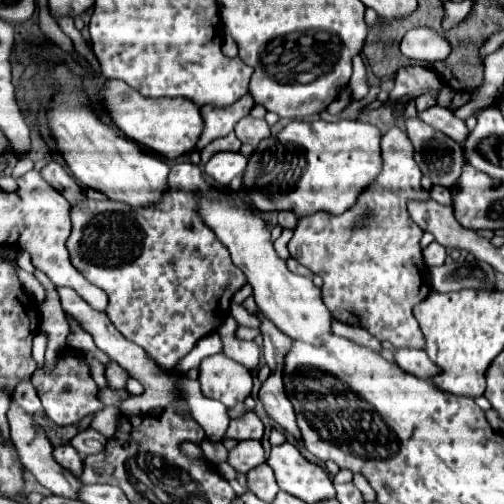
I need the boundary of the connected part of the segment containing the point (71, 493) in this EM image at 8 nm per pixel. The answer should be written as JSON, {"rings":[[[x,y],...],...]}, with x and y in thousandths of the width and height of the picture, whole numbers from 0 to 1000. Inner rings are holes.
{"rings":[[[22,794],[22,806],[18,806],[18,817],[14,817],[14,833],[18,833],[18,845],[22,845],[22,869],[26,869],[26,881],[34,885],[34,897],[42,905],[42,917],[46,925],[73,948],[73,956],[81,964],[89,964],[93,972],[101,972],[105,980],[113,984],[129,984],[129,988],[153,988],[153,976],[161,968],[161,956],[137,940],[137,933],[113,925],[113,917],[105,913],[105,885],[89,861],[89,853],[62,829],[62,821],[54,821],[30,794]]]}

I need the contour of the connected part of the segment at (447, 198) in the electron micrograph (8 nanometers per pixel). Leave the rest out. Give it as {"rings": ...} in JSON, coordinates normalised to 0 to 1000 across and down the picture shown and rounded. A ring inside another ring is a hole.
{"rings":[[[859,369],[859,373],[851,377],[851,385],[855,385],[855,393],[859,393],[863,401],[871,401],[871,405],[895,405],[895,397],[899,397],[895,377],[883,373],[883,369]]]}

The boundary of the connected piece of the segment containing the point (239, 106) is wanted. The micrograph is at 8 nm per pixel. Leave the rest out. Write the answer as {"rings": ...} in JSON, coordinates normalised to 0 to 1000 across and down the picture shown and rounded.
{"rings":[[[486,187],[474,202],[462,210],[431,214],[431,210],[399,210],[399,230],[403,230],[403,262],[387,286],[387,298],[403,298],[415,282],[427,274],[438,274],[462,258],[462,250],[498,222],[502,214],[502,194],[498,187]]]}

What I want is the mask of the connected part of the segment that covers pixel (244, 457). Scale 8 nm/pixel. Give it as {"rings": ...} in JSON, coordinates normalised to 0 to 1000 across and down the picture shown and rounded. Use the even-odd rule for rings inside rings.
{"rings":[[[478,873],[470,877],[450,905],[450,917],[470,933],[490,940],[498,929],[526,917],[526,897],[518,889],[514,873]]]}

